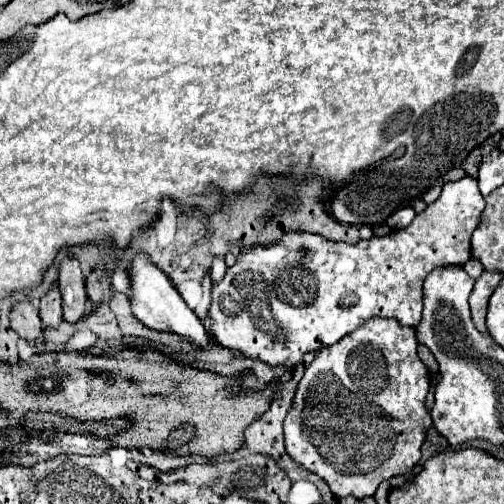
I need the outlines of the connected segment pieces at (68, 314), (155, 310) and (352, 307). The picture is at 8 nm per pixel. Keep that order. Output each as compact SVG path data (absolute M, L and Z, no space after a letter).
M68 256L62 260L58 284L60 284L60 294L62 294L64 320L76 322L86 312L88 294L86 294L86 284L84 284L80 262L74 256Z
M138 252L138 256L134 256L132 266L128 270L128 276L130 276L130 292L132 292L130 306L140 322L144 322L148 328L154 328L154 330L176 332L182 338L190 340L192 344L206 348L208 332L206 332L202 320L186 306L182 296L172 286L170 278L166 278L158 266L150 264L150 256L146 256L146 252Z
M472 176L458 182L446 182L440 198L420 212L410 226L394 230L388 236L372 236L358 244L330 242L318 234L288 232L278 244L256 248L242 248L236 264L226 268L220 282L212 284L212 304L208 316L212 320L210 334L216 340L244 356L264 360L268 364L286 364L294 368L306 352L316 352L324 346L336 344L346 334L362 326L374 316L394 318L402 326L412 326L422 318L422 284L436 266L466 264L470 260L470 236L480 224L486 204Z

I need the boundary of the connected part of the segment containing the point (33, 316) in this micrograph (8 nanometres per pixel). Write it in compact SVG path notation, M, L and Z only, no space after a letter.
M18 296L18 306L10 312L10 324L18 332L18 336L32 342L42 340L42 322L38 310L32 306L28 296Z

